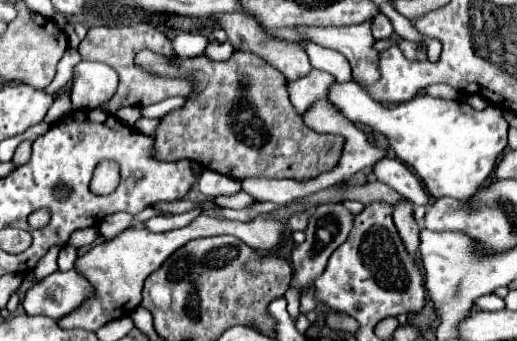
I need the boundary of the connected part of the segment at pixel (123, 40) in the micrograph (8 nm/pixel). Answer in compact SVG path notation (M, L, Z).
M148 22L142 24L132 24L132 26L96 26L90 28L86 38L80 42L80 54L84 60L92 60L92 62L104 62L108 66L112 66L118 76L120 76L120 86L116 96L104 106L106 112L116 112L122 106L148 106L148 104L156 104L162 102L170 96L190 96L192 94L192 82L188 80L178 80L178 78L164 78L164 76L156 76L150 74L148 70L142 70L140 66L136 66L134 58L140 50L152 50L154 54L165 56L168 60L176 57L173 51L172 42L170 38L160 32L158 28L154 28Z

